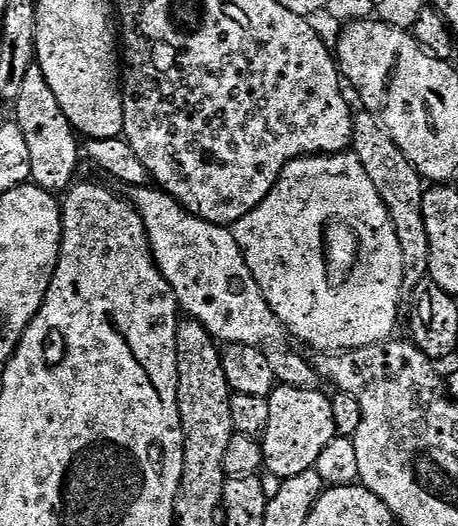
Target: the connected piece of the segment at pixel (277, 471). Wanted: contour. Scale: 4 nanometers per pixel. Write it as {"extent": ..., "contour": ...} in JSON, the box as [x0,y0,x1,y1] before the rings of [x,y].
{"extent":[261,384,337,479],"contour":[[[276,384],[267,398],[269,427],[265,427],[261,438],[266,472],[282,479],[315,468],[321,451],[325,451],[325,447],[329,447],[329,443],[337,436],[335,409],[323,392],[322,388],[302,389]]]}

